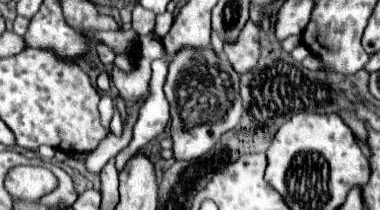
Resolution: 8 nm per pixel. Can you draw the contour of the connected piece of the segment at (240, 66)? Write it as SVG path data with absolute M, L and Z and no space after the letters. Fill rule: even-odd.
M248 22L244 32L240 32L240 40L236 44L226 44L224 52L238 74L250 72L260 60L260 42L258 42L258 26Z

